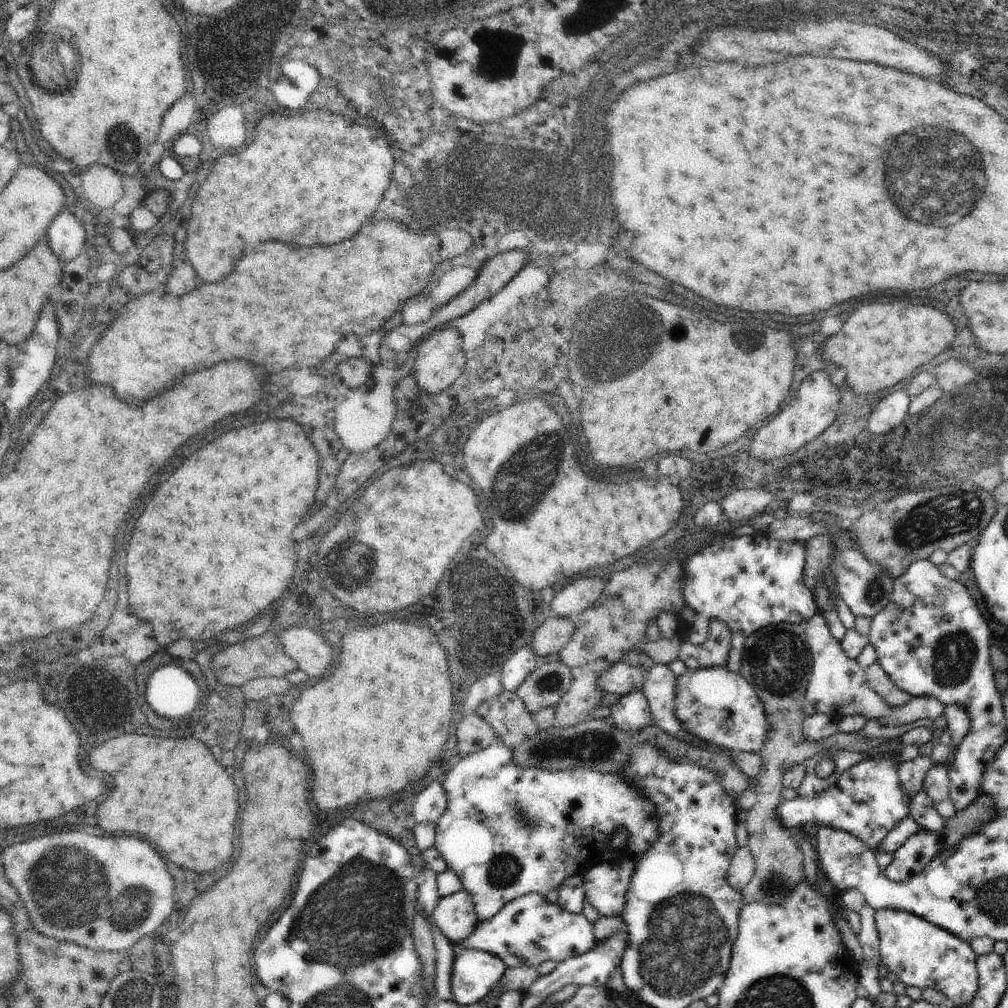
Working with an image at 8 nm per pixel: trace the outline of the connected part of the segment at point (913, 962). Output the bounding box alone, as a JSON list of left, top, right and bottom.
[875,910,979,1006]

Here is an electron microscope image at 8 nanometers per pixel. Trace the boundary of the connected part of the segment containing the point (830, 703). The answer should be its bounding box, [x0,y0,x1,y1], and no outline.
[803,612,945,726]

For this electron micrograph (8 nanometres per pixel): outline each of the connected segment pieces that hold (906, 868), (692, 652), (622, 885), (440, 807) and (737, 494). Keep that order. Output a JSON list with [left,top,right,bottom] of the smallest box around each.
[[883,830,943,884],[677,620,731,670],[581,856,637,918],[411,782,447,824],[719,488,775,522]]

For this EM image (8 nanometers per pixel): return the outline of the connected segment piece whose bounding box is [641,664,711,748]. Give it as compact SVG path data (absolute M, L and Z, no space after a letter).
M655 664L649 668L649 674L645 674L641 692L647 698L653 726L659 726L667 736L673 736L683 744L693 744L697 748L711 748L709 744L693 738L683 730L683 724L677 720L675 714L675 692L677 692L675 688L677 676L669 670L669 666Z

